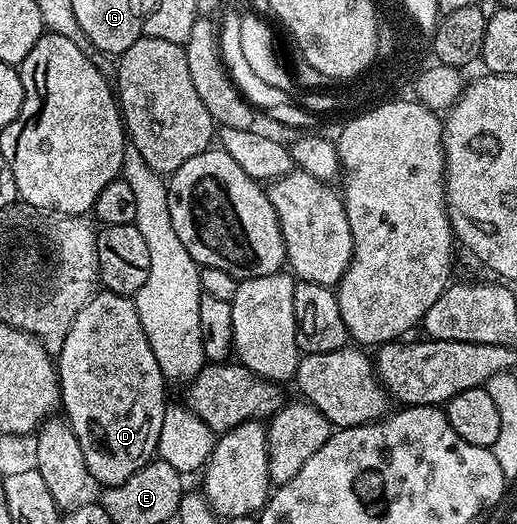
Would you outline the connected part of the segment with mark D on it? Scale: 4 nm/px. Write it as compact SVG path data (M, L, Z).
M102 290L93 296L67 333L63 349L56 356L55 366L61 384L60 406L69 427L79 437L79 449L83 449L83 461L89 470L90 480L105 487L114 487L131 473L143 469L143 465L153 462L159 445L159 429L163 429L163 417L167 410L165 403L165 374L151 353L147 333L139 321L136 302L130 296L117 295L113 291Z

